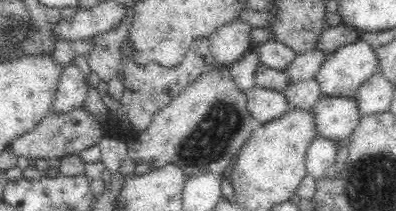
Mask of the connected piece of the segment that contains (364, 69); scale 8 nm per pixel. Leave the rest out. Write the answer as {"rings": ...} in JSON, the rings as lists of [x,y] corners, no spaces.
{"rings":[[[363,38],[338,47],[315,75],[323,96],[351,96],[379,70],[376,51]]]}

